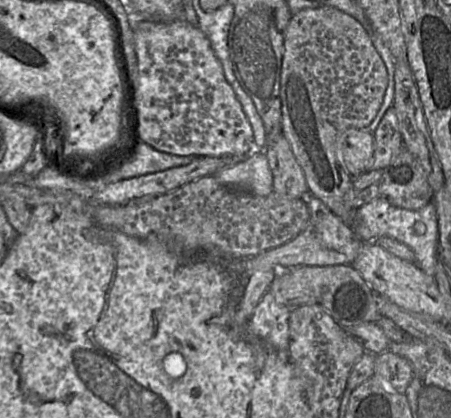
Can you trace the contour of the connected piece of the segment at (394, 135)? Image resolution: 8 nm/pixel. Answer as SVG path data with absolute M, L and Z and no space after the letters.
M394 106L385 113L377 129L373 133L374 155L368 171L384 170L402 150L402 136Z

